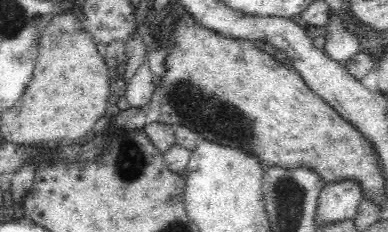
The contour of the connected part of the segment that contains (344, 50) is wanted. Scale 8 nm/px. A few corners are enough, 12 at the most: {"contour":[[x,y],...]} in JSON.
{"contour":[[329,16],[325,53],[347,63],[358,53],[359,40]]}

